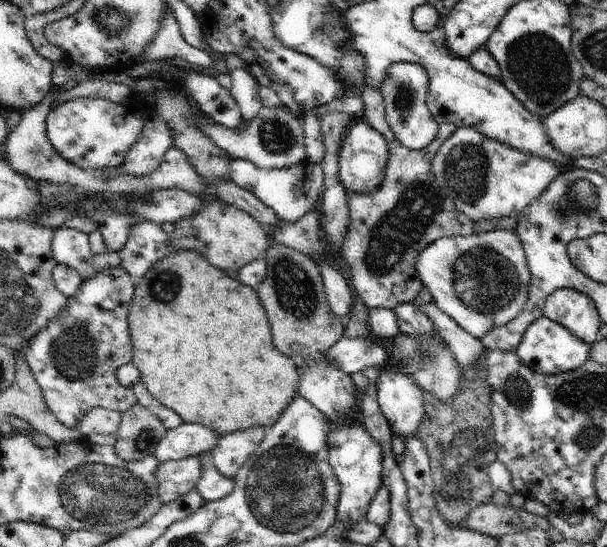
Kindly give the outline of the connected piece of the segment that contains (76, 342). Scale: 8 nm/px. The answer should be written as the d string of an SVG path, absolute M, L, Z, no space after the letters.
M120 265L83 280L76 296L68 298L68 308L52 319L35 336L35 379L42 389L46 407L65 427L77 429L83 418L95 408L107 408L124 414L138 403L133 387L125 387L117 380L117 369L131 363L134 353L128 322L129 308L135 283Z

